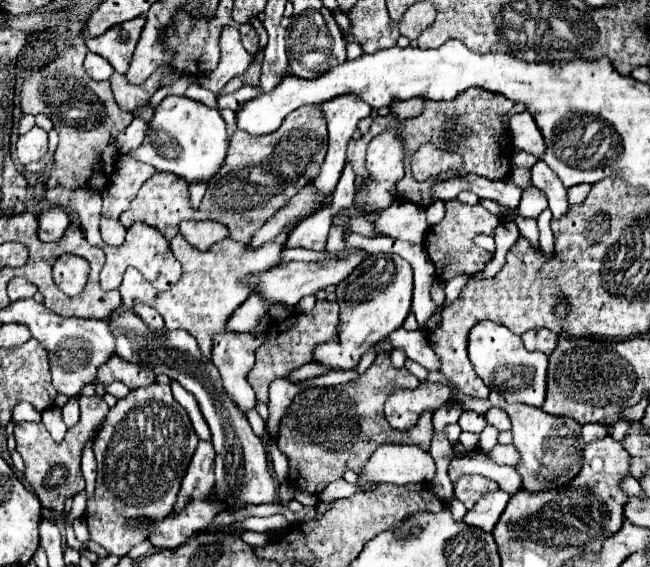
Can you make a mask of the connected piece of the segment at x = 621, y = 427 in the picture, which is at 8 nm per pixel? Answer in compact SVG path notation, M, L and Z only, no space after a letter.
M625 420L617 421L614 425L608 427L608 434L617 441L622 440L630 429L630 422Z

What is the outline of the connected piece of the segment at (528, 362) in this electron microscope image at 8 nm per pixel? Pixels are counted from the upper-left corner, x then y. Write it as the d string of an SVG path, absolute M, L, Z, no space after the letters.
M482 321L468 333L468 359L476 375L494 391L498 391L506 403L526 403L542 407L546 395L546 367L548 357L544 353L528 353L522 339L508 331L504 325Z

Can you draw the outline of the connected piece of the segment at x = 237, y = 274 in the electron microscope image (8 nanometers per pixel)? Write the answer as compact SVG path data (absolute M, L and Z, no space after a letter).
M296 223L288 225L276 239L264 243L260 249L250 251L242 243L236 243L232 239L222 239L216 243L216 247L210 247L208 251L196 251L182 235L176 235L170 241L170 249L174 257L182 265L182 277L180 281L170 289L170 291L156 291L152 283L148 283L140 271L128 269L124 275L120 289L122 295L122 305L126 309L134 307L134 299L140 299L142 303L154 307L166 321L166 329L186 329L192 337L196 337L202 353L210 357L212 351L212 337L216 333L226 331L226 321L232 315L240 303L246 301L246 297L252 293L252 287L242 283L242 277L252 275L252 273L262 273L274 265L280 263L280 251L284 249L284 241L288 233L292 231Z

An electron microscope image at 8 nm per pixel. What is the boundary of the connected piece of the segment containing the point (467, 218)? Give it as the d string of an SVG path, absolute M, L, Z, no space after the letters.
M448 201L446 203L446 215L438 225L432 225L428 229L428 235L424 239L424 247L436 267L436 277L440 281L454 279L456 275L472 275L484 269L488 261L492 261L493 253L474 245L474 237L478 233L494 235L494 229L500 225L500 219L486 211L480 203L478 205L464 205L460 201Z

